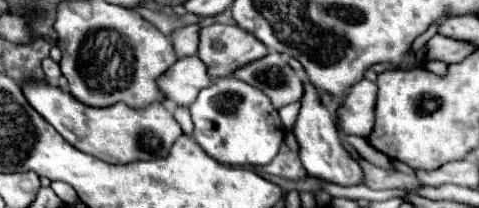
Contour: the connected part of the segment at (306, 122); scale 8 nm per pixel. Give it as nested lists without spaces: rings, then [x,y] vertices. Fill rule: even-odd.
[[[305,81],[305,93],[303,93],[301,103],[303,103],[303,107],[301,107],[301,113],[297,117],[297,123],[295,123],[293,133],[297,137],[297,143],[299,143],[299,159],[301,159],[303,167],[305,167],[305,171],[307,171],[307,175],[309,177],[315,177],[315,179],[321,179],[321,181],[329,181],[329,183],[341,185],[341,187],[361,185],[363,183],[363,169],[341,147],[341,137],[337,133],[333,115],[329,113],[327,107],[323,107],[319,103],[317,89],[309,81]]]

